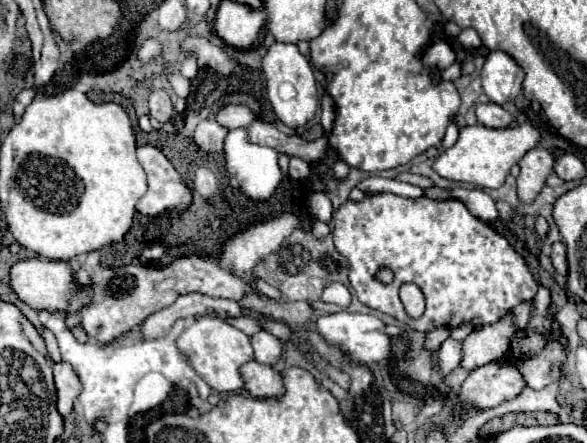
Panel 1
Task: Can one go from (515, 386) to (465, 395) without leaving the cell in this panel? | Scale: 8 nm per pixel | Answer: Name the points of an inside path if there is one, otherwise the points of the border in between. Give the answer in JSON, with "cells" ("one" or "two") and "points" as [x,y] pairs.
{"cells":"one","points":[[509,390],[492,399]]}

